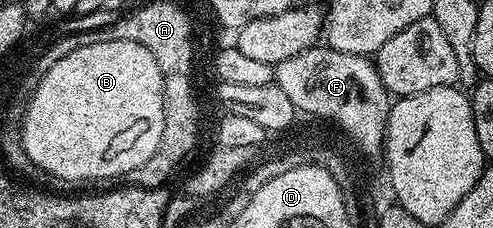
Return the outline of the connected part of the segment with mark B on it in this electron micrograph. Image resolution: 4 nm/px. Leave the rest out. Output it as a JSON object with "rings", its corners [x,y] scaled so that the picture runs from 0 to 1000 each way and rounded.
{"rings":[[[219,180],[217,189],[183,189],[176,206],[160,206],[160,224],[144,224],[144,241],[128,241],[101,303],[89,307],[77,351],[77,390],[51,469],[51,518],[43,539],[45,627],[53,649],[55,680],[83,741],[85,763],[101,759],[124,794],[205,794],[211,776],[245,776],[268,763],[306,680],[314,680],[314,645],[331,610],[333,539],[333,346],[337,325],[323,294],[314,241],[298,224],[284,189],[264,180]]]}

